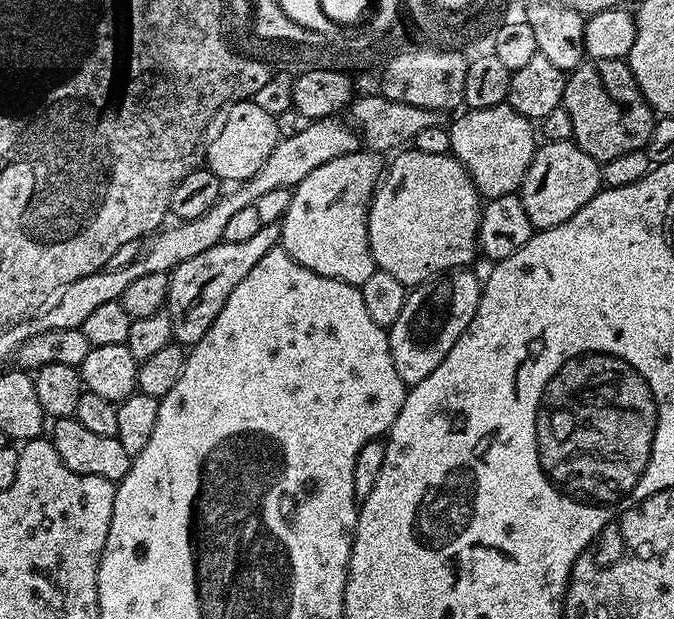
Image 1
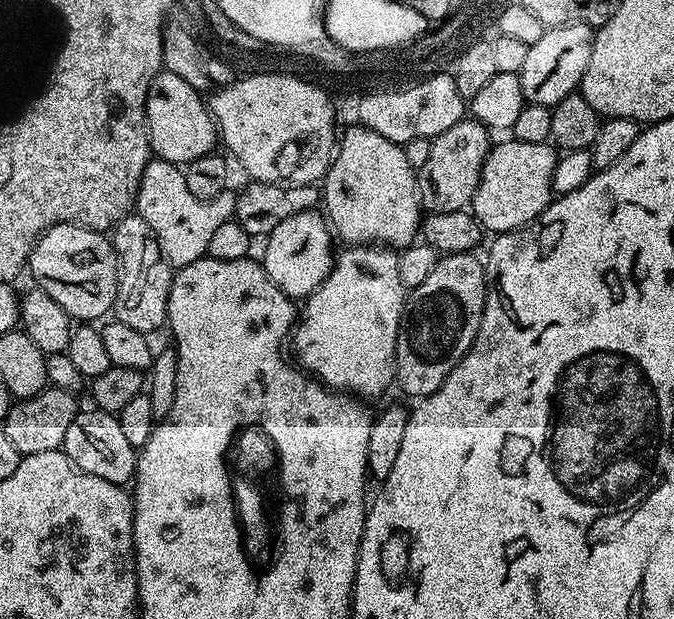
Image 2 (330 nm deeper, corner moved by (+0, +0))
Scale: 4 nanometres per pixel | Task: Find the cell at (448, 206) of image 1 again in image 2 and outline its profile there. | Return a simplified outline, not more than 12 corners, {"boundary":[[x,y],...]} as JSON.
{"boundary":[[363,126],[322,181],[348,246],[403,250],[422,223],[417,169]]}

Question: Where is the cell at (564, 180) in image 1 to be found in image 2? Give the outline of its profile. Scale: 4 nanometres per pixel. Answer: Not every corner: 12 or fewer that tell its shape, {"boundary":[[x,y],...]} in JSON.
{"boundary":[[493,143],[470,211],[488,234],[554,199],[551,143]]}

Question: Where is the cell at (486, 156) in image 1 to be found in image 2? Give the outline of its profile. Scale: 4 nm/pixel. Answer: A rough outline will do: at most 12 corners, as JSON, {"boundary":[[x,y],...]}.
{"boundary":[[471,118],[433,136],[416,188],[425,213],[471,205],[490,129]]}

